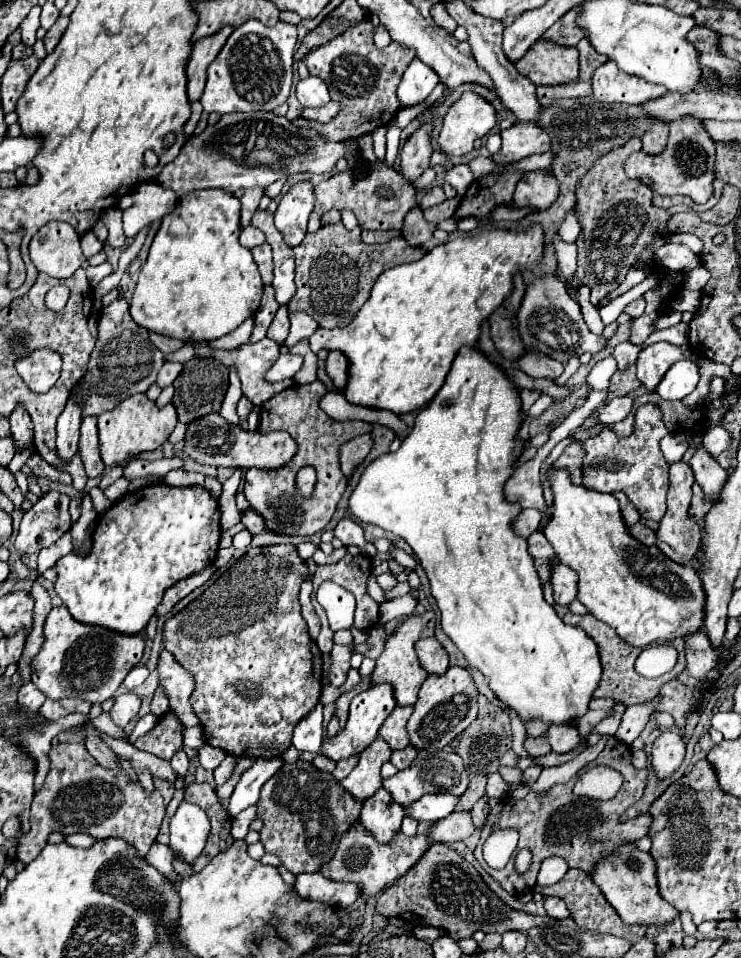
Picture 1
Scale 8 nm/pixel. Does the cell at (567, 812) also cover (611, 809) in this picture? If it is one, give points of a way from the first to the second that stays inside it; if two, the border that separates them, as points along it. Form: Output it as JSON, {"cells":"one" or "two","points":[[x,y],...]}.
{"cells":"one","points":[[589,816]]}

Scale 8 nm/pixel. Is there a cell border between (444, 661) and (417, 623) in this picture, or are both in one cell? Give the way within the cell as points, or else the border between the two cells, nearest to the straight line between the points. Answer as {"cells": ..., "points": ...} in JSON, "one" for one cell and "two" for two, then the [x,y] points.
{"cells":"two","points":[[429,675],[428,672],[424,670],[422,664],[420,664],[420,659],[418,658],[415,645],[419,643],[421,639],[434,637]]}

